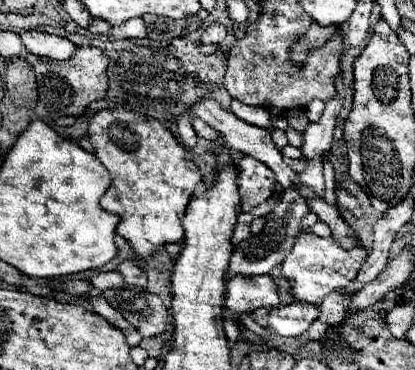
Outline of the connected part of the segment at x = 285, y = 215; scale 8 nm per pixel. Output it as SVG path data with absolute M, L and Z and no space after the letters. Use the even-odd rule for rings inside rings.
M290 187L282 193L280 201L276 203L274 211L270 213L262 233L258 235L252 235L248 237L246 241L238 243L234 253L232 253L232 259L230 259L230 269L226 271L224 279L232 279L236 275L242 275L242 277L254 277L254 275L264 275L264 273L270 273L274 267L278 267L284 257L292 251L298 235L302 233L302 219L304 215L310 213L310 205L308 205L308 199L304 195L300 195L300 191L296 187Z

